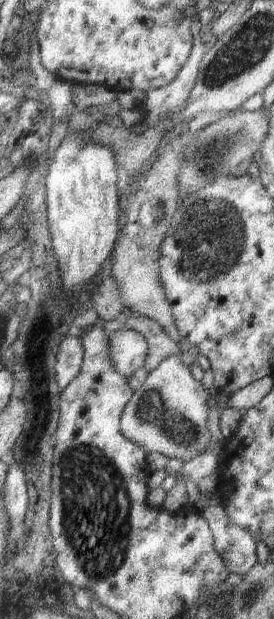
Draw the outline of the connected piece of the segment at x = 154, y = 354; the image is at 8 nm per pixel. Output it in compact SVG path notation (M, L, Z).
M134 314L129 318L123 318L121 321L124 329L138 331L146 339L148 355L146 355L144 368L146 368L148 375L158 369L165 359L180 356L185 349L183 345L170 339L164 328L149 317Z

